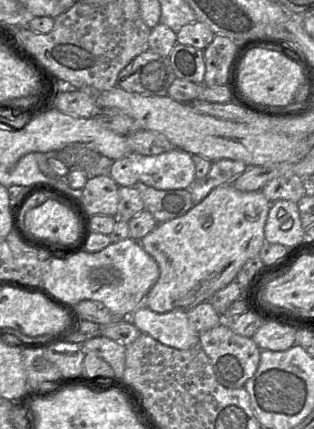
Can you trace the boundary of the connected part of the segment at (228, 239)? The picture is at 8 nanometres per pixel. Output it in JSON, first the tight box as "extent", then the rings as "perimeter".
{"extent":[139,182,271,313],"perimeter":[[[231,182],[224,183],[212,189],[184,215],[158,223],[152,232],[139,241],[145,251],[155,259],[160,270],[159,279],[148,292],[142,306],[157,313],[188,312],[234,281],[244,263],[257,256],[266,242],[264,227],[271,203],[260,190],[240,191]]]}

